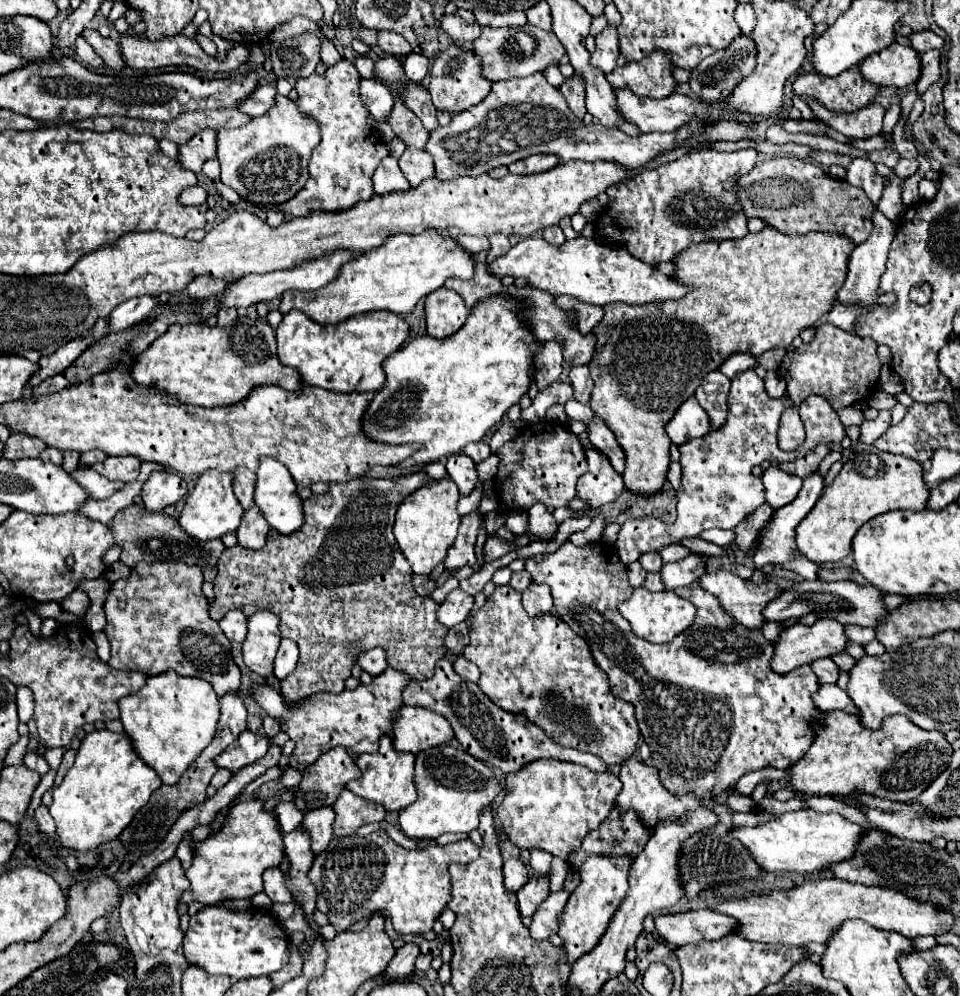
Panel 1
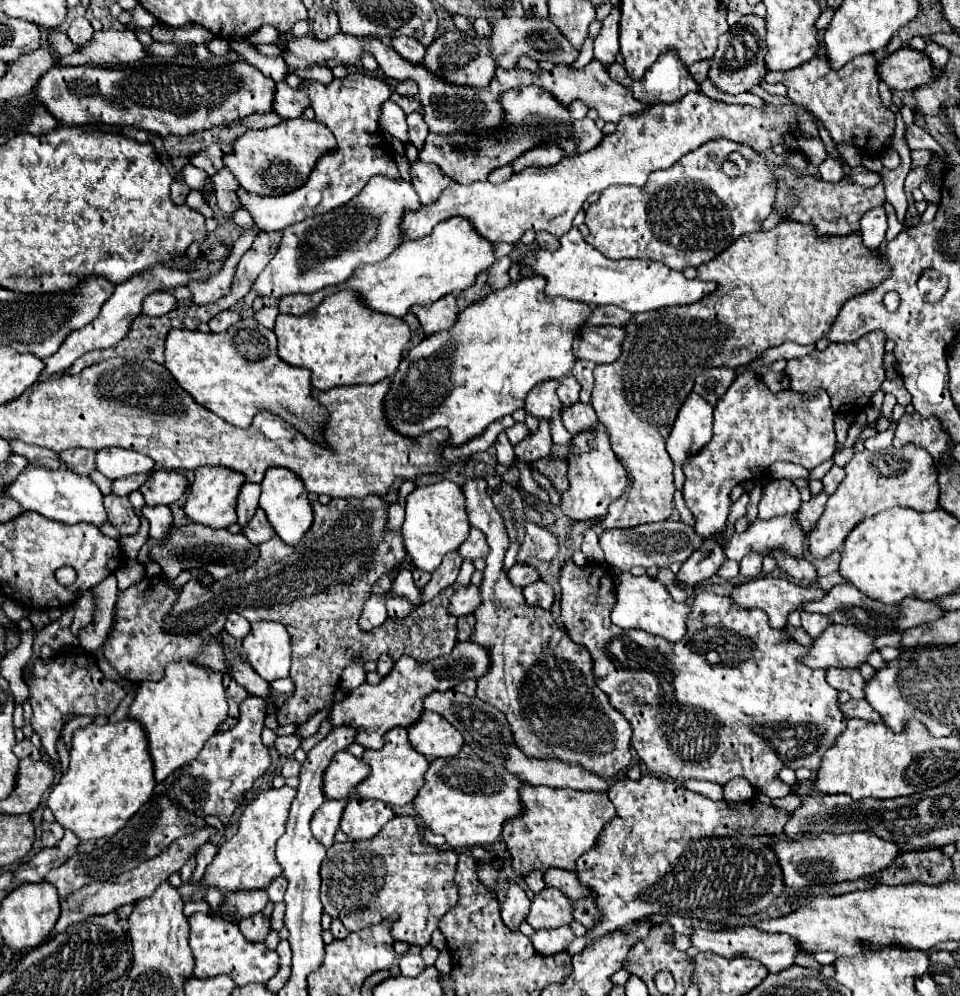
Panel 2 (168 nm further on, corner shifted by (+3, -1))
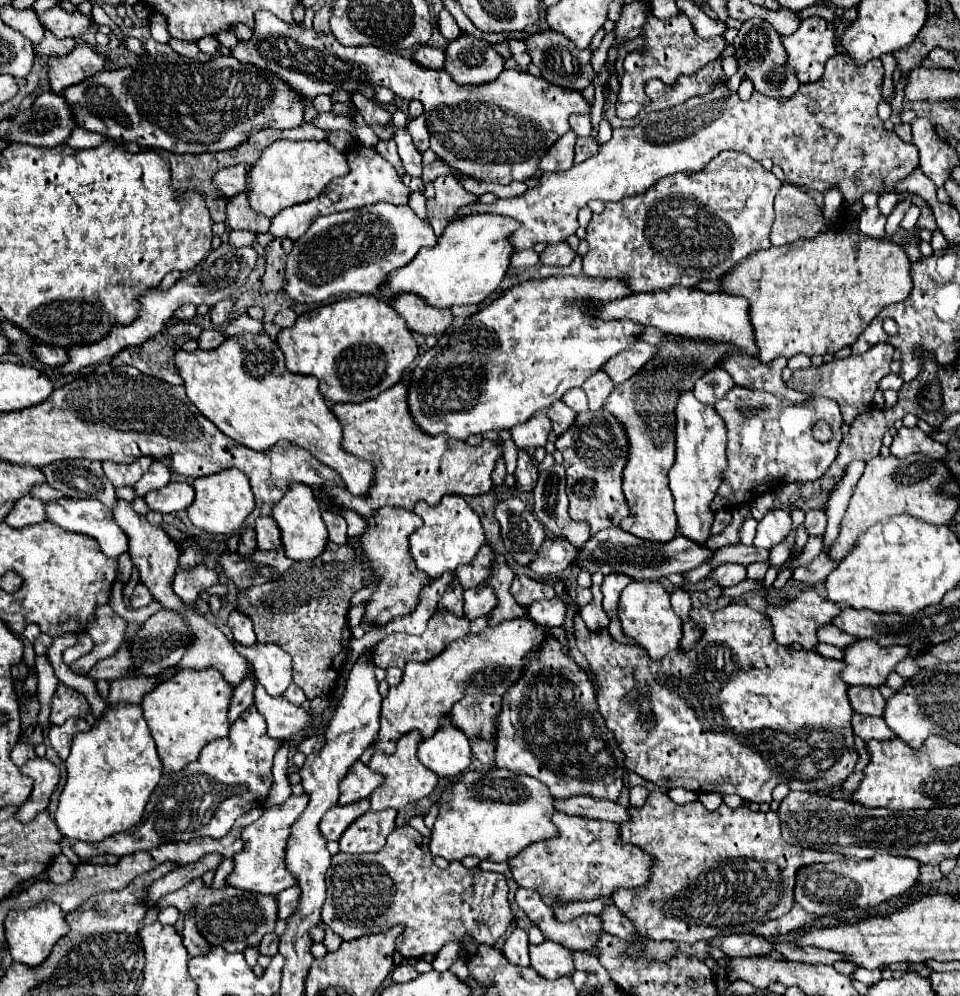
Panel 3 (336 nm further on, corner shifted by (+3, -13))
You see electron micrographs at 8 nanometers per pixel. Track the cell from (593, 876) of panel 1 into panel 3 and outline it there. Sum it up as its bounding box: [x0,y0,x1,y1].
[610,790,842,944]

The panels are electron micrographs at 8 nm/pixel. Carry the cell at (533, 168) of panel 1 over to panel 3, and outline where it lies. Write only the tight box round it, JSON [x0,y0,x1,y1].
[538,130,576,172]

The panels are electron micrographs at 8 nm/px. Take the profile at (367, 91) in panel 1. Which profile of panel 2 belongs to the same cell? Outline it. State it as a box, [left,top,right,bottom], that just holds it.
[380,100,408,144]

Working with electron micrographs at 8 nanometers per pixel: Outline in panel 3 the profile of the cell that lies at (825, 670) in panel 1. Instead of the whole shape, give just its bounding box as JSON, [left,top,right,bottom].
[848,686,884,716]

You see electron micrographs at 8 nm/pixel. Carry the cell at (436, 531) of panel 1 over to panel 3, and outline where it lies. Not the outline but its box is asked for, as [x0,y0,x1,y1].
[410,494,486,578]

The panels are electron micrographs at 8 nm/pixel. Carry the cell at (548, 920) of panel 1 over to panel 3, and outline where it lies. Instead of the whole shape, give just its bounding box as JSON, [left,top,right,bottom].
[530,942,574,980]

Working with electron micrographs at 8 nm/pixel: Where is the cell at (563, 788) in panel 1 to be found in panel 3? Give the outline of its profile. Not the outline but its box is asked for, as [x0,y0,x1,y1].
[508,810,652,906]

